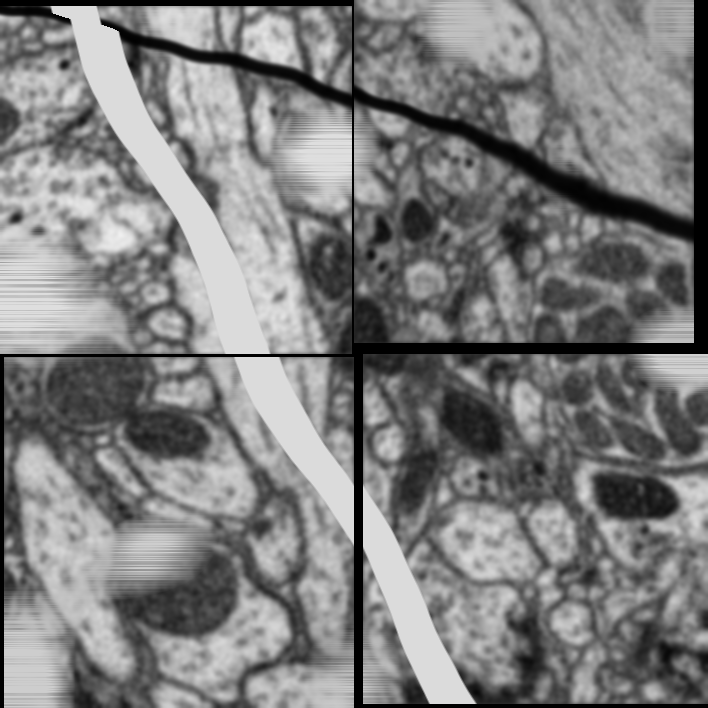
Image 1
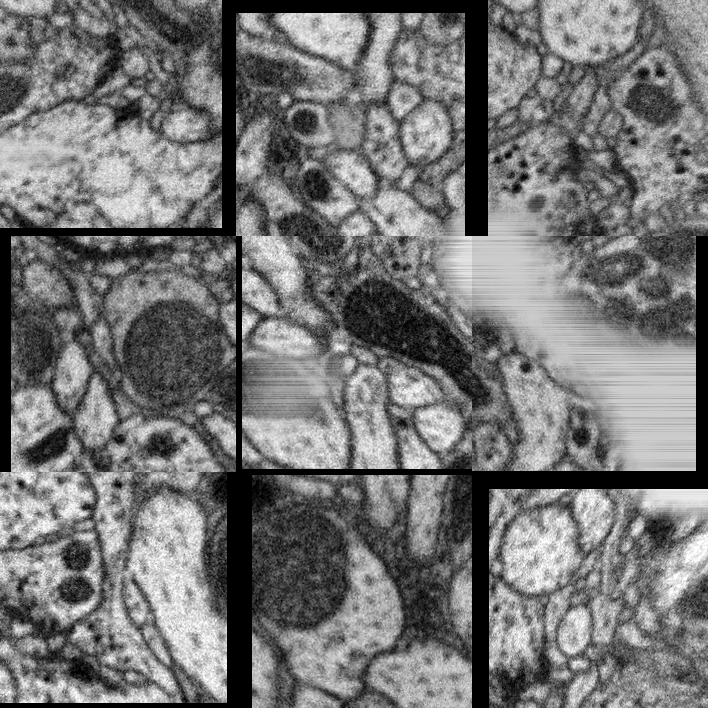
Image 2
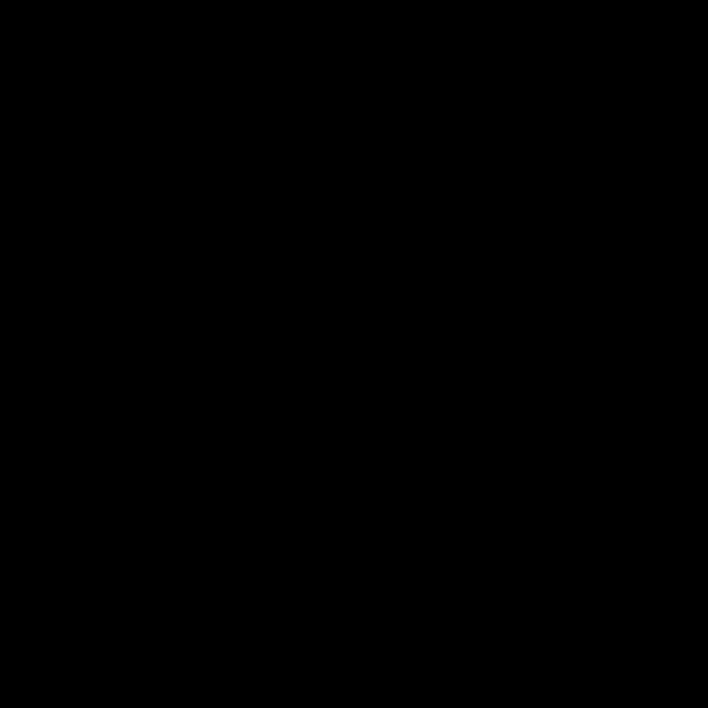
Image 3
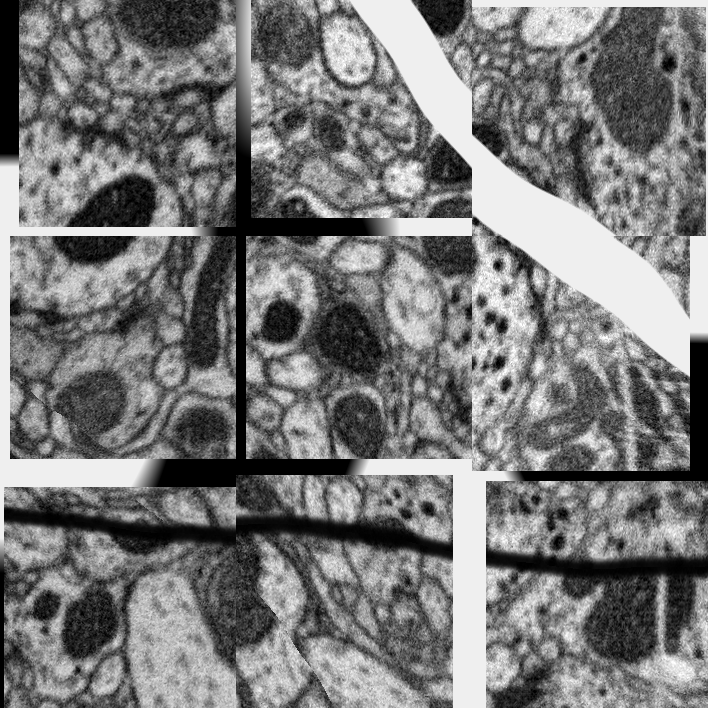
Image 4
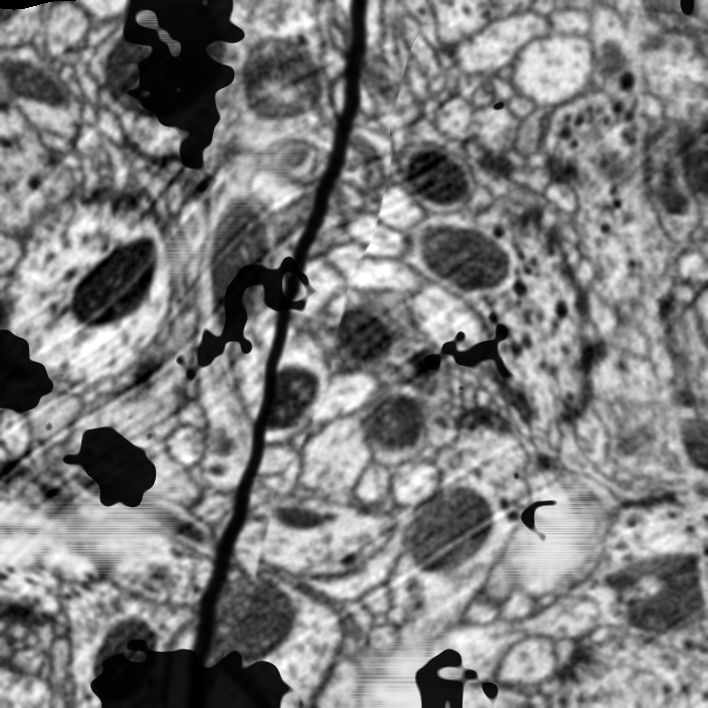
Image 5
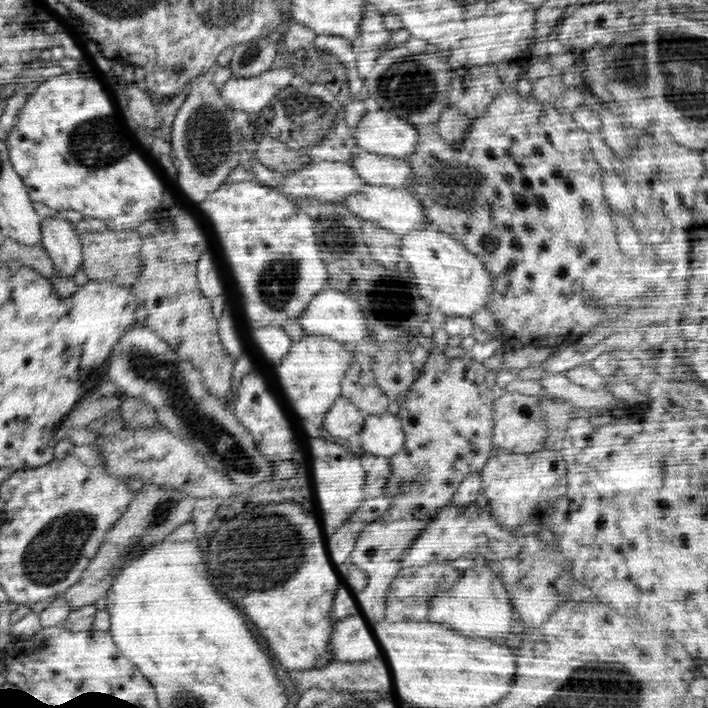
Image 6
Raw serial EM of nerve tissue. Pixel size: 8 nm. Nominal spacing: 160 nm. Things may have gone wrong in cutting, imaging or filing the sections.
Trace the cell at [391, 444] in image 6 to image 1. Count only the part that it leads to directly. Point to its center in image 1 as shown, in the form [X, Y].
[389, 440]

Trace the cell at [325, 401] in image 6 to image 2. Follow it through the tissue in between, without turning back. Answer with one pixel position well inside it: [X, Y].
[386, 481]

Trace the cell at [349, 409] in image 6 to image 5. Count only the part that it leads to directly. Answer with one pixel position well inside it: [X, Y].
[372, 487]

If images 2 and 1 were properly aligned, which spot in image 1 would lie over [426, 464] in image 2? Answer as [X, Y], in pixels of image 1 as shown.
[386, 480]

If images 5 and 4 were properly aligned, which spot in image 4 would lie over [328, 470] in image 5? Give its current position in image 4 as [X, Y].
[313, 442]

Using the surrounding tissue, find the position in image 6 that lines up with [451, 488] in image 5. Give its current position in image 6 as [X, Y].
[404, 444]

